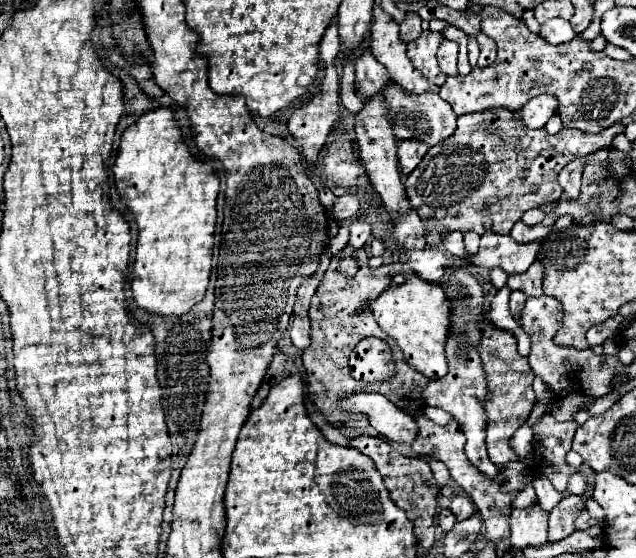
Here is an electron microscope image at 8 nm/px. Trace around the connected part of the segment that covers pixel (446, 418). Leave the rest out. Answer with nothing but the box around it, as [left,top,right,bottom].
[424,407,452,426]

